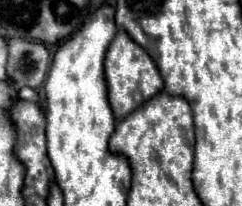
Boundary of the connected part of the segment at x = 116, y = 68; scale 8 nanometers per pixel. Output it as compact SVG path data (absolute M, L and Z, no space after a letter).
M118 32L116 38L110 42L106 58L104 58L104 76L108 84L108 102L116 116L116 120L124 120L130 112L134 112L140 104L152 100L156 94L164 90L162 76L154 66L152 58L132 40L128 34Z

